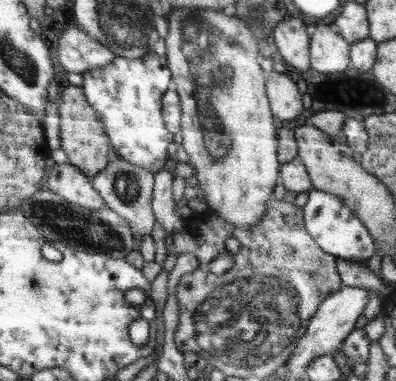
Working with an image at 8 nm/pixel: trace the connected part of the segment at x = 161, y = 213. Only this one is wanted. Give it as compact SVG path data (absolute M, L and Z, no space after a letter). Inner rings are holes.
M160 169L154 173L153 196L151 208L156 216L156 221L164 227L168 233L174 233L182 229L186 223L182 217L174 214L176 202L172 196L172 181L175 175L171 169Z

